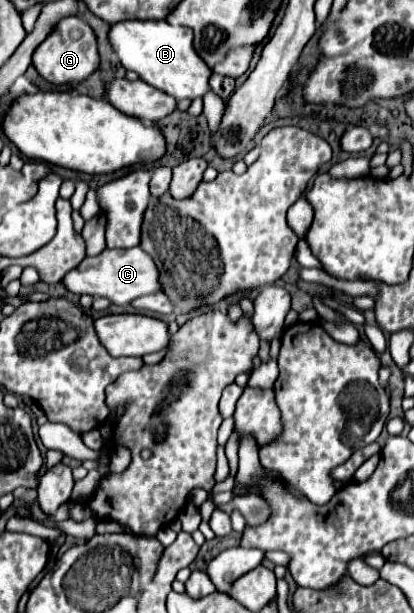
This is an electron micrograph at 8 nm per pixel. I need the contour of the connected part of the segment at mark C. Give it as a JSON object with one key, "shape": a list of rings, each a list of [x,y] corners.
{"shape":[[[138,246],[128,250],[106,248],[98,256],[88,256],[62,278],[62,284],[68,292],[76,296],[82,296],[82,294],[102,296],[102,298],[108,298],[112,304],[128,304],[144,294],[160,292],[156,264],[148,254],[140,252]]]}

